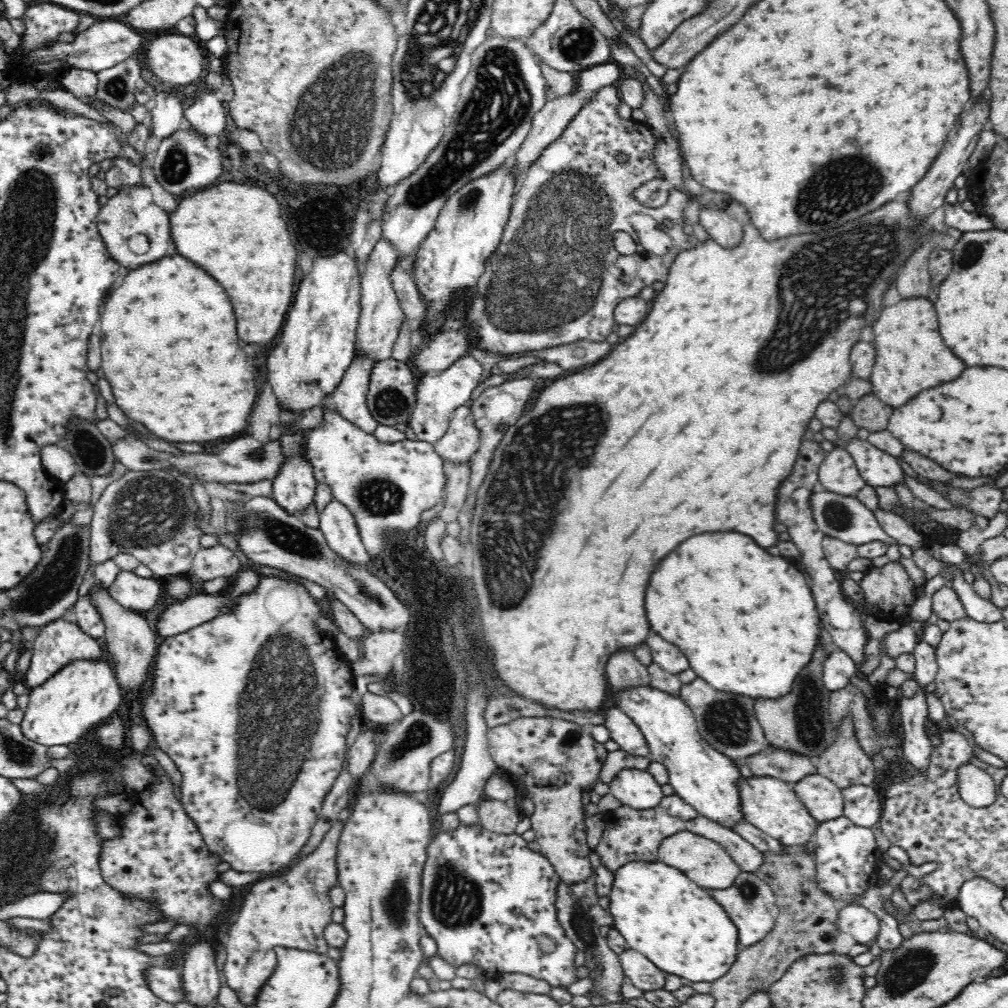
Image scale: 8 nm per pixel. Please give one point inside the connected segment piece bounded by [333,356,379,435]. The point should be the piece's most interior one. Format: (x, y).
(350, 398)

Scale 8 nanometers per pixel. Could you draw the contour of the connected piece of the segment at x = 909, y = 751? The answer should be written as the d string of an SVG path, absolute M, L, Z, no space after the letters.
M920 689L914 698L899 698L898 709L902 717L903 760L923 769L930 760L932 741L925 730L925 721L928 716L927 702Z

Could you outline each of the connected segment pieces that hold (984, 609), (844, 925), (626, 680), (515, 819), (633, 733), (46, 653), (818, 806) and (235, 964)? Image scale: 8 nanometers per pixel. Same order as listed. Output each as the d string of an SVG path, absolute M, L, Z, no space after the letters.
M962 573L956 578L952 578L953 590L957 592L957 596L962 600L963 606L966 608L967 616L970 616L977 622L985 624L995 624L1004 619L1003 609L997 608L990 602L981 598L974 592L972 584L964 579Z
M841 905L837 925L839 932L852 934L857 944L870 944L880 934L880 919L862 905Z
M632 648L614 652L610 656L608 664L606 664L605 673L614 691L628 685L648 685L652 683L647 667L640 663L640 660L632 652Z
M481 800L477 806L481 825L498 834L512 834L520 821L520 811L511 803L502 800Z
M606 707L603 726L610 733L609 739L618 744L619 749L631 754L649 758L651 752L642 732L628 719L628 716L616 707Z
M64 619L56 620L40 628L38 637L32 642L34 649L29 669L25 671L26 684L29 689L38 688L48 682L54 674L58 674L74 662L100 663L103 659L100 645L93 638L86 637L75 622Z
M818 773L806 776L794 784L794 792L800 797L802 804L808 809L818 825L844 816L842 789L829 778L820 776Z
M339 821L325 834L319 847L303 861L279 877L267 877L252 884L244 898L238 919L229 929L224 976L244 1004L255 1004L255 998L275 971L278 949L311 950L327 954L331 947L325 939L326 926L332 924L335 906L328 892L339 886L337 848L343 826Z

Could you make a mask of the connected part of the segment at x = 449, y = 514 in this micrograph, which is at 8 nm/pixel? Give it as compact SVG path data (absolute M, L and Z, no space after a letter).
M449 461L445 465L445 475L447 476L445 504L440 518L454 519L460 514L468 498L472 476L469 461L458 461L453 464Z

